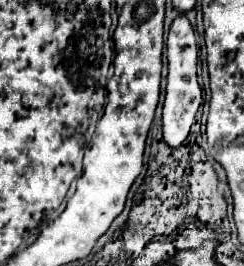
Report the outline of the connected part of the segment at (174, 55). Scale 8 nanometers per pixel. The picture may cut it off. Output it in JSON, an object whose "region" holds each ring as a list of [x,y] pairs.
{"region":[[[177,16],[167,34],[167,60],[169,60],[169,76],[167,76],[167,96],[163,104],[163,138],[171,148],[183,144],[189,134],[189,128],[195,120],[197,108],[203,100],[203,90],[197,82],[197,42],[193,28],[185,16]]]}

